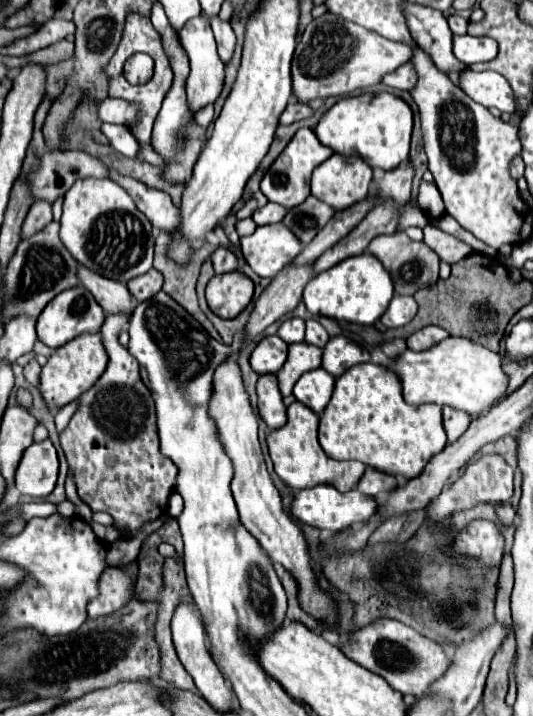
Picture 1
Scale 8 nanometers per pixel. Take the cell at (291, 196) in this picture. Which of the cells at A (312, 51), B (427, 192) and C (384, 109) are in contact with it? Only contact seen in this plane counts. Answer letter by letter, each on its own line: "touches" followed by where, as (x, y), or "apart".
A: apart
B: apart
C: touches (321, 142)

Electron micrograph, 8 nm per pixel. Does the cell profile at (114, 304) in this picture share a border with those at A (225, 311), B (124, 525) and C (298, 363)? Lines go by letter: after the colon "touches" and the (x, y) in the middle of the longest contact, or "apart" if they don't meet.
A: apart
B: touches (118, 312)
C: apart

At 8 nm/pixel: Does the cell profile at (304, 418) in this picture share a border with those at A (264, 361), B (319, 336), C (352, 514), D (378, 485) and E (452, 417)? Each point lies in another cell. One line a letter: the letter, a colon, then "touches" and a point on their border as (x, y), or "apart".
A: apart
B: apart
C: touches (327, 484)
D: touches (361, 476)
E: apart

